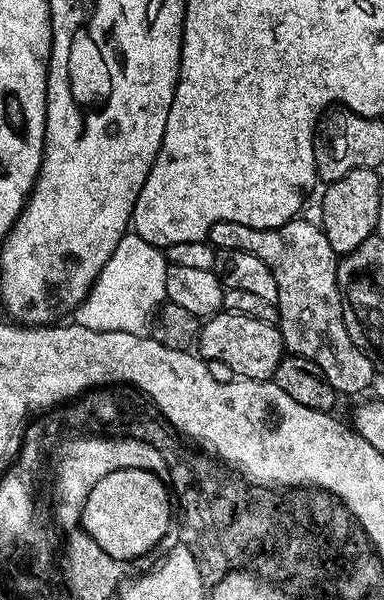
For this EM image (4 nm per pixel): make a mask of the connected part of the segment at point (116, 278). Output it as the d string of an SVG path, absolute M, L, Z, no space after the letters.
M131 232L125 234L124 239L118 244L118 248L114 248L110 260L106 260L102 272L98 272L84 301L76 307L74 311L75 325L82 328L94 328L98 332L144 334L149 329L154 311L166 299L166 272L169 265L165 251L161 247L146 244L146 240L142 240L137 234Z

